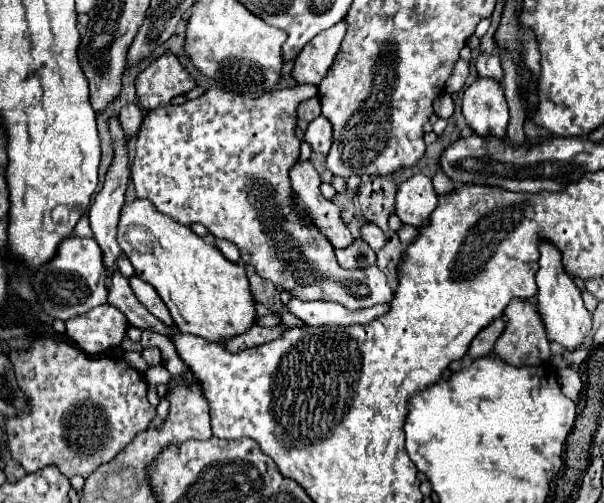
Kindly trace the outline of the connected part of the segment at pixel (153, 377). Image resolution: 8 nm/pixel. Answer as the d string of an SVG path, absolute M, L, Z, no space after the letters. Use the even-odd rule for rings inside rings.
M159 364L159 366L155 366L155 368L149 368L147 372L145 372L145 378L147 378L147 382L151 384L151 386L167 386L169 384L169 380L171 380L171 374L167 372L167 368L163 366L163 364Z

